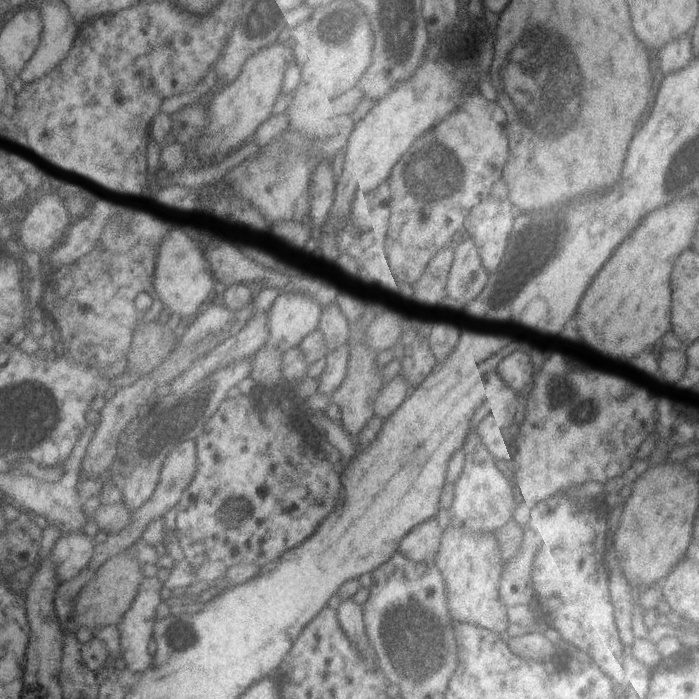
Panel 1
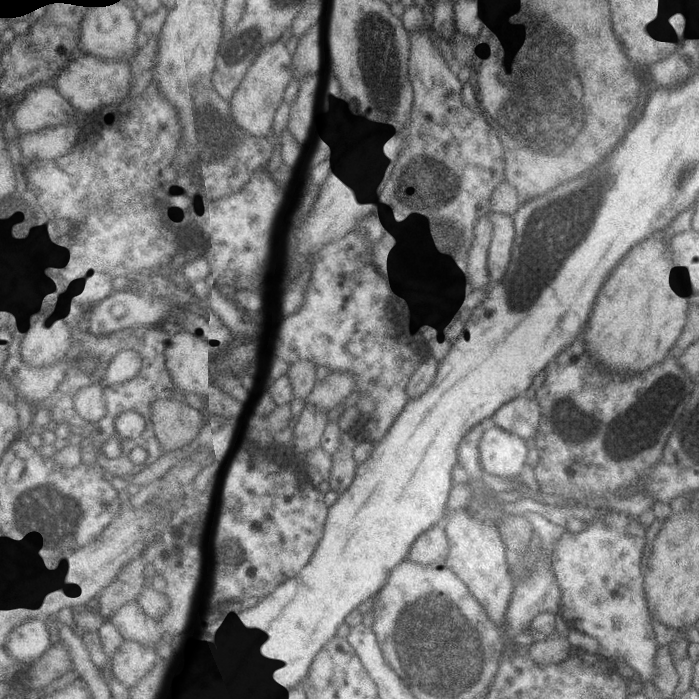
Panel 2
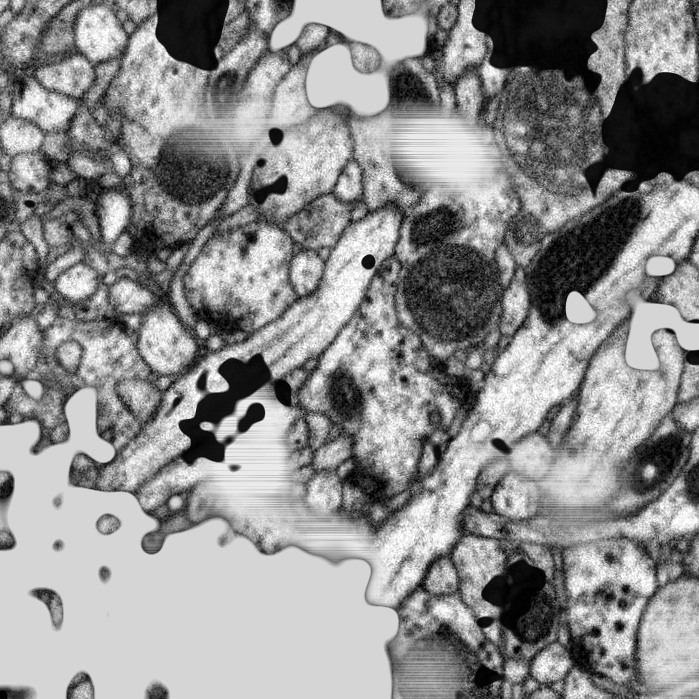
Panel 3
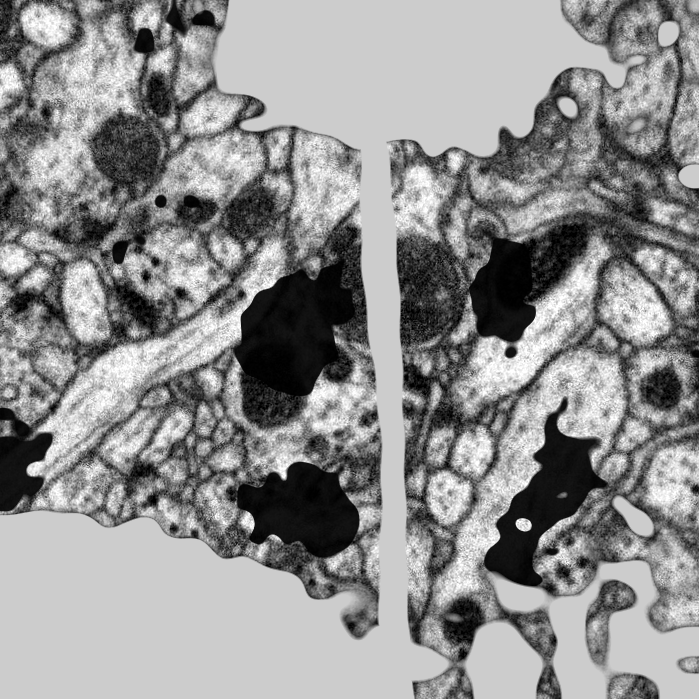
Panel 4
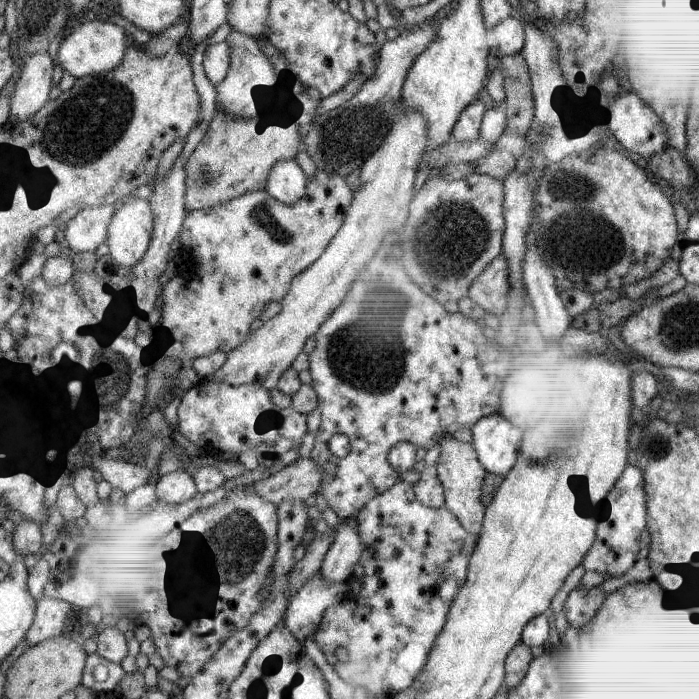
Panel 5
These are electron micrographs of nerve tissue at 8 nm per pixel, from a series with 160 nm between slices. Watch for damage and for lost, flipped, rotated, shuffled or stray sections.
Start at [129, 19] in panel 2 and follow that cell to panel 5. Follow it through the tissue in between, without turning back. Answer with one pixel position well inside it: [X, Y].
[150, 5]

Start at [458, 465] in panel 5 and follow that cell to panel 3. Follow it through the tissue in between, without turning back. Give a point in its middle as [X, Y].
[482, 561]

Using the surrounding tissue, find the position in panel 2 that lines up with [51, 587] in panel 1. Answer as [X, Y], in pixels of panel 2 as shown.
[120, 683]

